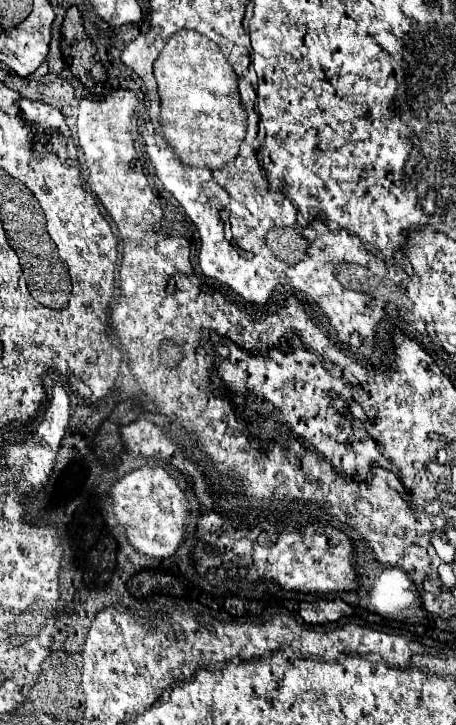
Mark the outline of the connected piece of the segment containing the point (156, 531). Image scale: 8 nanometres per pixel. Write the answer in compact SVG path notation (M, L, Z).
M143 466L133 470L109 488L109 496L113 500L115 518L125 528L127 540L135 552L149 558L169 558L179 548L189 518L189 512L183 512L187 496L167 470L161 466Z

